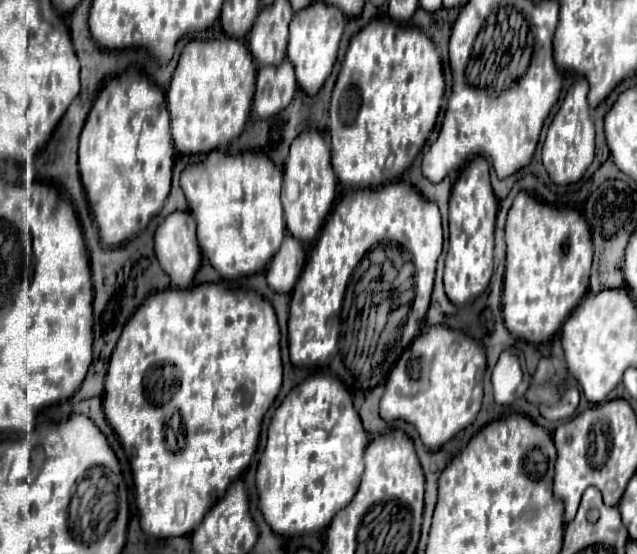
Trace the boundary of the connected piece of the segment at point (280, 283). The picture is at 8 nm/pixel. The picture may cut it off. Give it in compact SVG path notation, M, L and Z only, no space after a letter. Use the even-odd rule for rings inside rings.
M286 233L282 247L270 259L266 269L268 285L278 293L290 293L306 262L306 251L300 239Z

